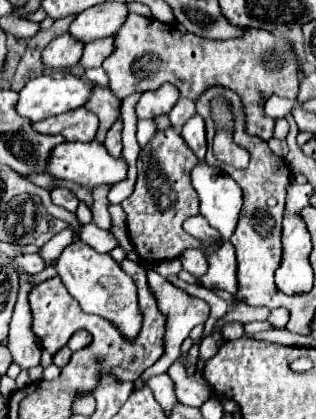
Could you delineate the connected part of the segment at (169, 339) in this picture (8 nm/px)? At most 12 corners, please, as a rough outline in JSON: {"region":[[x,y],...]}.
{"region":[[149,271],[149,287],[167,317],[165,353],[134,382],[167,373],[209,305]]}

